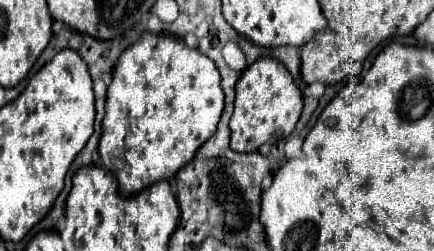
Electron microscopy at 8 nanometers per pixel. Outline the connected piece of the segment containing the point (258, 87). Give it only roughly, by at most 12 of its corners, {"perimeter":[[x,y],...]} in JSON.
{"perimeter":[[281,61],[241,73],[233,151],[293,133],[303,97]]}

